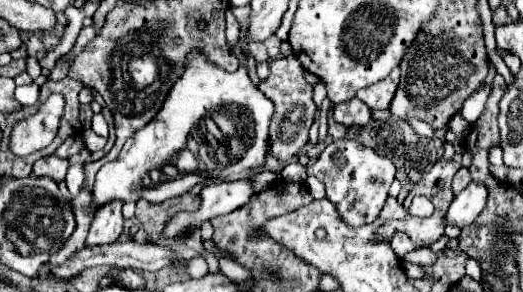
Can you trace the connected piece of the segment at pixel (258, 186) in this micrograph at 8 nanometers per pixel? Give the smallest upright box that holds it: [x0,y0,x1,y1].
[253,169,282,193]

